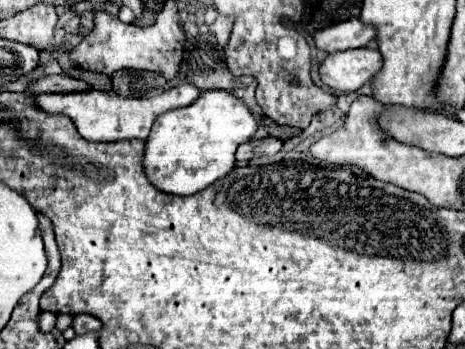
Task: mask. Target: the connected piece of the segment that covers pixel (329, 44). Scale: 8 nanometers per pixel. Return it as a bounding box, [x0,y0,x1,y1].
[313,18,375,54]

